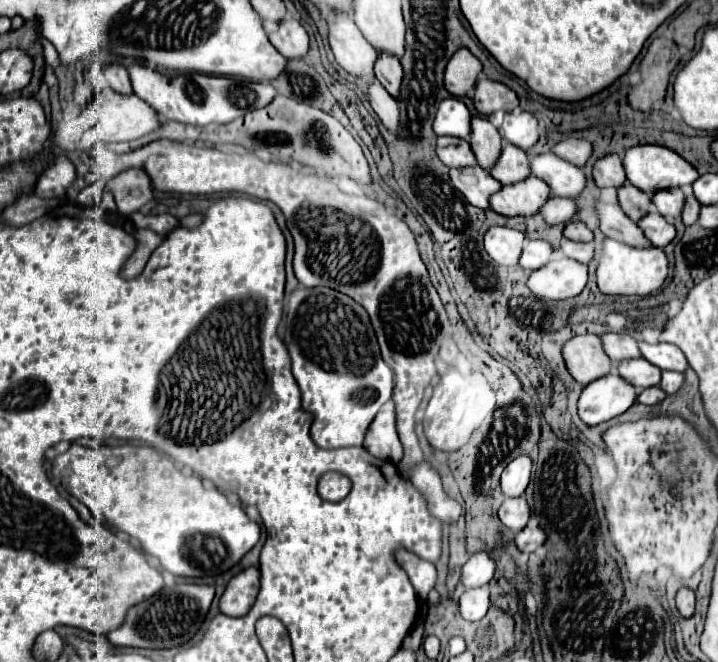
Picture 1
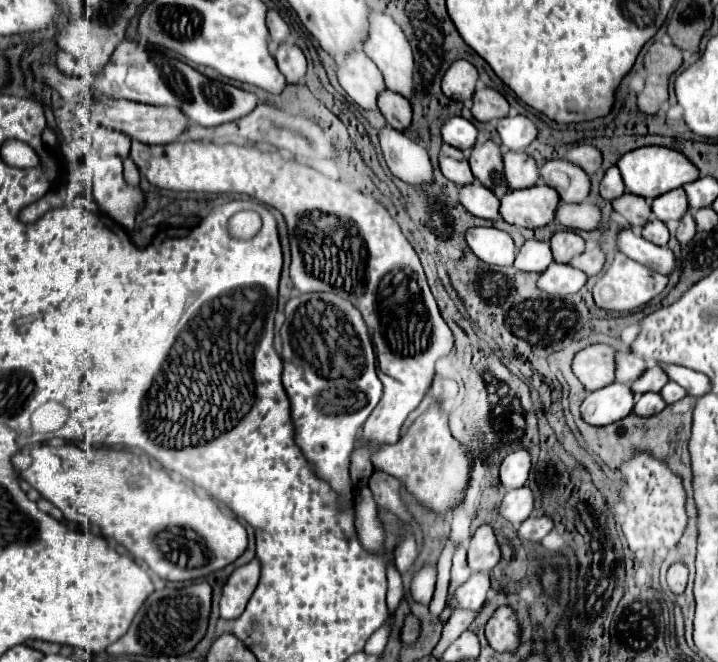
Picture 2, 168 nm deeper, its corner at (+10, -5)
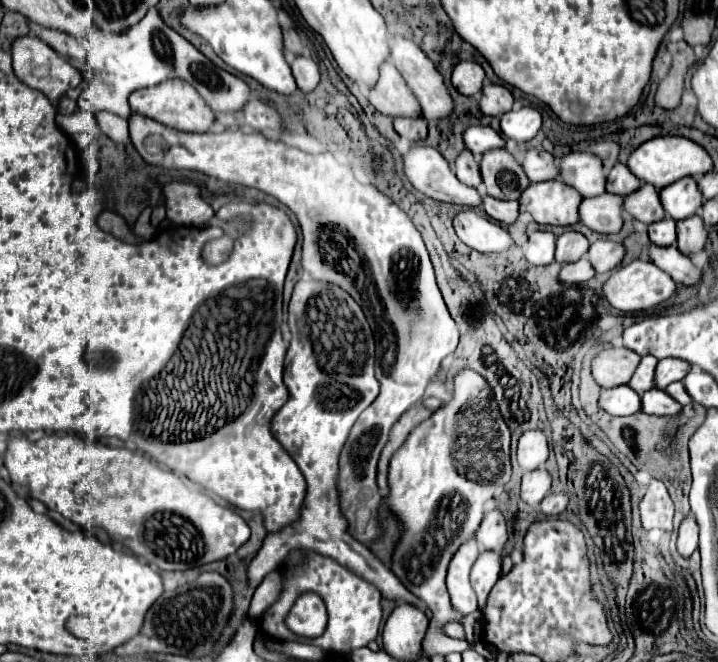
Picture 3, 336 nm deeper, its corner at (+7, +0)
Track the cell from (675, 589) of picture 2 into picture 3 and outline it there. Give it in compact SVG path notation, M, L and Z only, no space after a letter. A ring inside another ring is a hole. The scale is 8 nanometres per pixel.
M689 513L679 527L679 539L677 539L677 551L683 557L689 557L697 549L697 539L699 539L699 525L695 517Z

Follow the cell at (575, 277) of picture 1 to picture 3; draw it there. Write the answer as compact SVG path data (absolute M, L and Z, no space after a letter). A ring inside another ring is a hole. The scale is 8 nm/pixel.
M581 257L575 263L567 263L561 269L561 281L565 281L565 283L585 283L593 275L595 275L595 269L587 257Z

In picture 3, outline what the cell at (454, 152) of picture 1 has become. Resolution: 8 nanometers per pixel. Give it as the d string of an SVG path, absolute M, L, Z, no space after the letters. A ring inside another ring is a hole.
M463 151L457 157L455 163L455 175L459 177L461 183L471 185L471 187L479 187L481 185L481 173L479 173L479 165L475 163L471 151Z

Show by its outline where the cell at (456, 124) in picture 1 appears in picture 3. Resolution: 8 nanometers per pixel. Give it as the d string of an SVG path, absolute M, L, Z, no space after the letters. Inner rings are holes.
M469 127L465 129L463 133L463 139L465 139L465 145L471 149L471 153L487 153L491 149L501 149L505 147L505 139L491 127Z

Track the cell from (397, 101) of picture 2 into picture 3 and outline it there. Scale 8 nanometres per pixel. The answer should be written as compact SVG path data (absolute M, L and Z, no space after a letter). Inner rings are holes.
M395 119L395 131L409 141L423 141L427 137L427 121L425 119Z

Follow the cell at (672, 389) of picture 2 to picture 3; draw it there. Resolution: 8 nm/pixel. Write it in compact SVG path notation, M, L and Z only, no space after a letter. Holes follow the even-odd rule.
M675 381L675 383L671 383L665 391L667 391L675 401L679 401L681 405L689 405L689 403L693 403L693 399L689 397L689 393L685 391L683 381Z

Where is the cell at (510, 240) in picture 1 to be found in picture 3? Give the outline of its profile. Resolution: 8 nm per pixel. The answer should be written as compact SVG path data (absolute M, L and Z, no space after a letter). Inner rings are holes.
M461 211L453 219L453 227L457 237L475 251L481 253L499 253L509 249L513 239L509 233L495 221L475 213L475 211Z

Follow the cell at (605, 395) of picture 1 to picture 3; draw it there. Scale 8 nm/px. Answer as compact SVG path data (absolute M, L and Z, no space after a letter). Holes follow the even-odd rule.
M627 385L605 389L599 403L611 415L633 415L641 411L641 397Z

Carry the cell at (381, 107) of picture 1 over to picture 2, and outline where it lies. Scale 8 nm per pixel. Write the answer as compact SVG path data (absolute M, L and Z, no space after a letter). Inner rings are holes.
M382 126L378 132L382 154L394 176L408 184L432 182L432 164L424 148L392 126Z

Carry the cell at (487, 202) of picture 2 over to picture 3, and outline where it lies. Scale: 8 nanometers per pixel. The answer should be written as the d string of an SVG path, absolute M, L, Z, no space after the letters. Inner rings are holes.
M485 195L483 209L491 219L495 219L503 225L513 225L519 217L519 203L517 201L499 201L499 199Z

